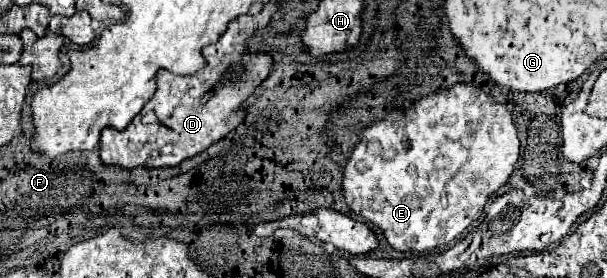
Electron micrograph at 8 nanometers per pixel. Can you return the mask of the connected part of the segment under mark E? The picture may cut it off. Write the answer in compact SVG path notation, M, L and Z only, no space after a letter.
M453 84L451 88L441 88L439 92L421 98L415 106L411 106L409 110L395 110L389 116L385 116L383 120L375 122L373 126L365 128L361 142L353 148L353 154L345 166L345 178L343 178L343 194L345 194L345 202L347 206L359 214L361 218L365 218L367 222L379 226L387 238L387 242L401 252L427 252L427 250L435 250L435 248L443 248L453 244L483 212L487 200L501 188L507 184L509 176L515 170L519 158L519 138L517 138L517 130L513 124L511 114L507 112L507 108L499 102L495 102L487 92L471 86L471 84Z

